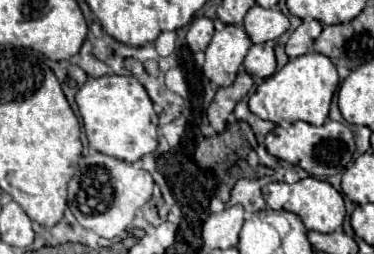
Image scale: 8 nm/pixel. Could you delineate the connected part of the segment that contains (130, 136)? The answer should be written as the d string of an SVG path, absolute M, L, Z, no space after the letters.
M104 75L88 79L76 93L76 105L82 115L88 143L96 149L96 153L132 163L158 147L158 115L138 79L130 75Z

